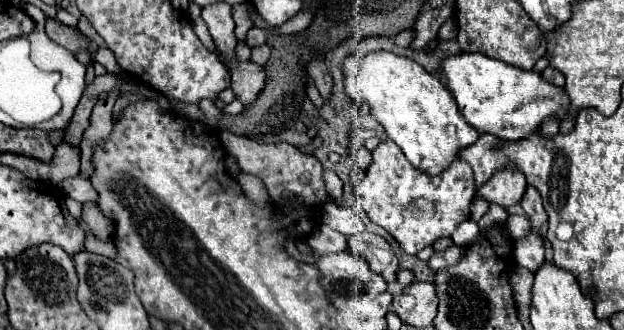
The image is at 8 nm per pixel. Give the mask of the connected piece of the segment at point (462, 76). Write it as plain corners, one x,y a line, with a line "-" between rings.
454,54
440,62
440,74
446,88
452,92
460,114
480,134
488,132
506,140
520,140
530,136
546,116
566,116
570,100
562,88
546,82
538,72
518,70
502,60
492,60
484,54

